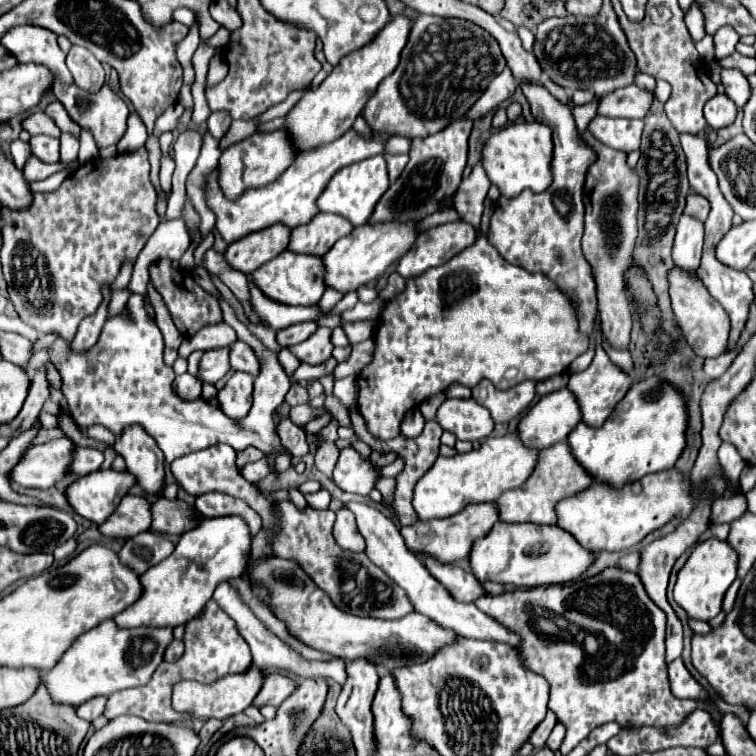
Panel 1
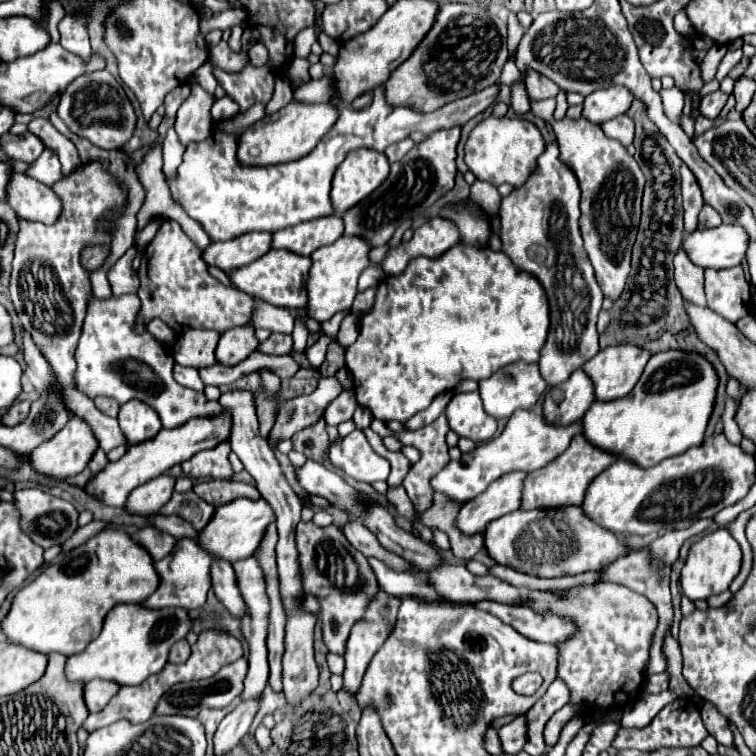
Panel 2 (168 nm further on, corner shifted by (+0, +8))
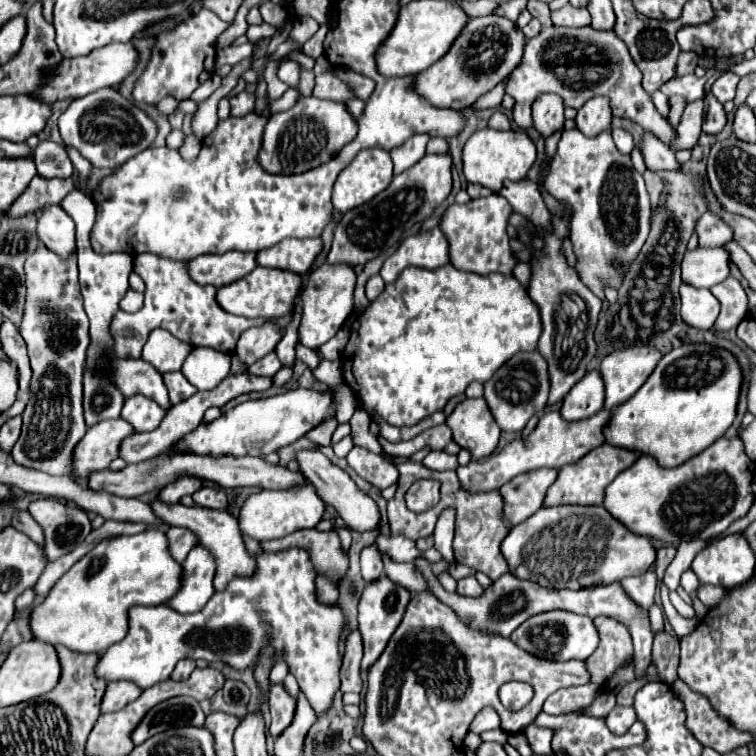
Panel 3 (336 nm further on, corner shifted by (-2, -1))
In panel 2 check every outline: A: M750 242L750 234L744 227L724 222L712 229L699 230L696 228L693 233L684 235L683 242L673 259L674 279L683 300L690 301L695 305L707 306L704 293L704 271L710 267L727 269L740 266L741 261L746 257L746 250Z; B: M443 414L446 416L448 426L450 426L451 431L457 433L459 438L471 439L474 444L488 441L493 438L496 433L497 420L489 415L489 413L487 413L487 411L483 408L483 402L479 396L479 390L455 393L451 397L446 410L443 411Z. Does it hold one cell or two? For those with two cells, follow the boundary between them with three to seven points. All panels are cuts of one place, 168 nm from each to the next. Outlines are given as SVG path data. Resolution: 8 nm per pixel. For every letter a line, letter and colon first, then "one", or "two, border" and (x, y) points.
A: two, border (682, 243), (687, 255), (696, 264), (705, 269)
B: one

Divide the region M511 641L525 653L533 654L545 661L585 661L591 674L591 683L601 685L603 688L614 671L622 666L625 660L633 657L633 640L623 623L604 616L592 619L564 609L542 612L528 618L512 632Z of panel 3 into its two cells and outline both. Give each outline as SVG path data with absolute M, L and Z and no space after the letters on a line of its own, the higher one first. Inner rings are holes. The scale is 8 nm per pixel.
M554 609L528 618L512 632L511 641L525 653L533 654L545 661L585 661L598 648L600 635L593 619L589 616L574 614L564 609Z
M599 616L593 622L599 632L600 642L585 663L591 674L591 683L605 688L614 671L633 657L633 640L628 628L613 618Z

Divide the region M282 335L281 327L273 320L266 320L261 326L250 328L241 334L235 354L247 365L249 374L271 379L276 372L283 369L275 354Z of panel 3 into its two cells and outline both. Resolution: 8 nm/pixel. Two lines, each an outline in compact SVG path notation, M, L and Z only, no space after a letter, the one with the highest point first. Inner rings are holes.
M266 320L261 326L250 328L241 334L235 354L245 365L255 364L260 358L275 352L282 335L283 331L277 322Z
M272 352L264 358L260 358L257 360L255 364L247 366L247 371L249 374L253 374L254 376L261 376L272 378L276 372L280 369L283 369L282 363L278 356L276 356L275 352Z

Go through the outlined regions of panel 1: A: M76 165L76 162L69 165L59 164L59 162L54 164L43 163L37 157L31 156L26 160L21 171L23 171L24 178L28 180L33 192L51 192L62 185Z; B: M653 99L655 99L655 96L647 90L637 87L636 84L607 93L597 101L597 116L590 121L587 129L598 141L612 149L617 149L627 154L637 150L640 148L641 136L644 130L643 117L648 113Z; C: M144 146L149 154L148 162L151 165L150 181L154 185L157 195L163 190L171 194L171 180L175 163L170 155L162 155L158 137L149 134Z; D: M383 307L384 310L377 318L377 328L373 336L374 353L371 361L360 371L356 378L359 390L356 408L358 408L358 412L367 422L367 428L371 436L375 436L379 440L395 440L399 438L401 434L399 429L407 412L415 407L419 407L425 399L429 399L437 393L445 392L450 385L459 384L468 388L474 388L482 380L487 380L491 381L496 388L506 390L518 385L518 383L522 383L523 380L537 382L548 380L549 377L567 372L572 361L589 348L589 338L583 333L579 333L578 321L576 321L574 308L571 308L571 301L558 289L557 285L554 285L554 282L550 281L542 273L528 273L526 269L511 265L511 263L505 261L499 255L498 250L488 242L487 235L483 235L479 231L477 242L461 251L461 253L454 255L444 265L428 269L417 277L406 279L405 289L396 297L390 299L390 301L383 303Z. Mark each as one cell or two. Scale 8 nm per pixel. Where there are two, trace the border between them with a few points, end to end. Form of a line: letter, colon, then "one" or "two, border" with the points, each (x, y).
A: two, border (71, 169), (60, 169), (46, 178), (29, 182)
B: two, border (597, 115), (640, 118), (642, 120)
C: two, border (161, 154), (159, 157), (158, 180), (162, 189)
D: one

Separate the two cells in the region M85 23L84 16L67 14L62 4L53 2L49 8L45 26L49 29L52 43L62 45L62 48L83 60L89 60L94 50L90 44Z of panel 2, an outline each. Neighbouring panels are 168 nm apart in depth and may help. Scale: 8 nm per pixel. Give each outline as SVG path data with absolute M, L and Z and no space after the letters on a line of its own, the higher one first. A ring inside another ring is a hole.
M53 2L49 8L49 14L47 16L47 24L45 26L49 29L50 38L52 43L60 43L60 33L58 29L59 21L67 15L66 10L59 2Z
M71 13L63 17L58 24L61 36L59 45L70 53L76 54L77 57L89 60L94 50L90 44L85 23L84 16L76 16Z

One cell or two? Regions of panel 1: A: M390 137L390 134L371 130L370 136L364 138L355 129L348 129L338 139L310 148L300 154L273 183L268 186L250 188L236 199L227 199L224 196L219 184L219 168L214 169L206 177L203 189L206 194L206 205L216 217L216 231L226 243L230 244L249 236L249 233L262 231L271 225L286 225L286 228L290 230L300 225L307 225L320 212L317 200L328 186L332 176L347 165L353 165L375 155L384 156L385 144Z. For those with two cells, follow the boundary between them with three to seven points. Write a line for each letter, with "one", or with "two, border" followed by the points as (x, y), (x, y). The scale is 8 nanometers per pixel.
A: one

